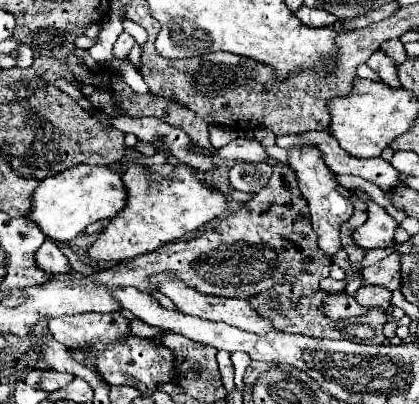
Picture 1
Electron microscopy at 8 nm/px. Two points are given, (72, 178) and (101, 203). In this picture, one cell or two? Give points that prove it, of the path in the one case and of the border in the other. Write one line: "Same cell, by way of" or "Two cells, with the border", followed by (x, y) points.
Same cell, by way of (79, 201)

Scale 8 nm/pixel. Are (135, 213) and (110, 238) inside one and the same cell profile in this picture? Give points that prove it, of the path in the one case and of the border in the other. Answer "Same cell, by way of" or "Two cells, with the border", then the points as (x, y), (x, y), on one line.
Same cell, by way of (128, 230)

